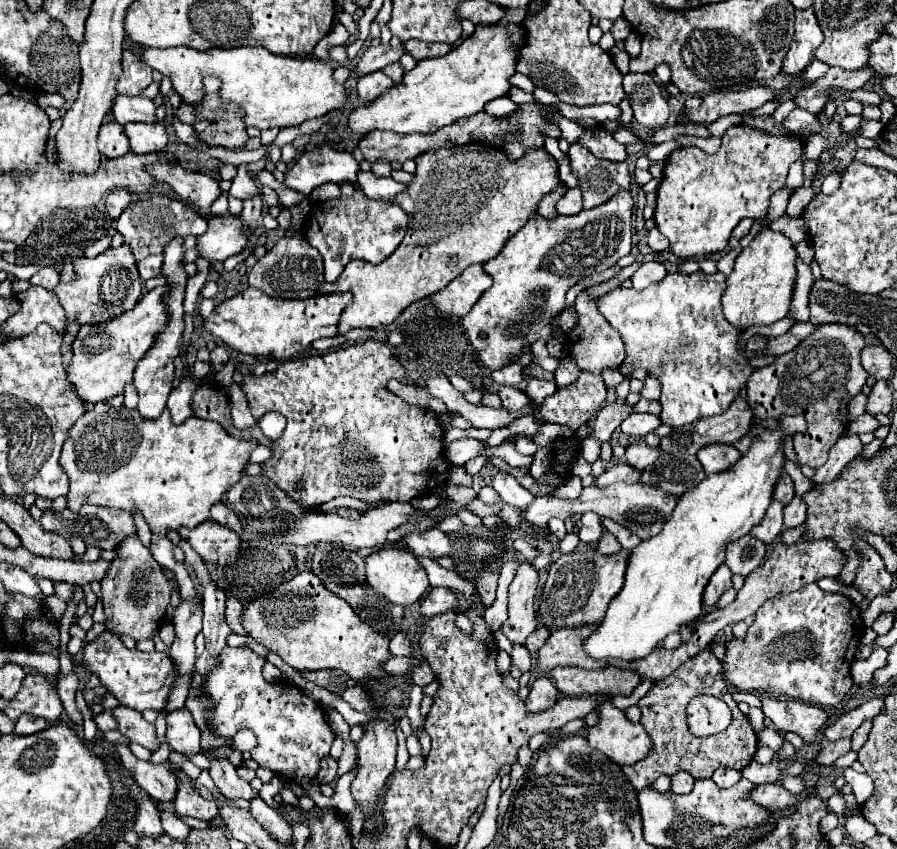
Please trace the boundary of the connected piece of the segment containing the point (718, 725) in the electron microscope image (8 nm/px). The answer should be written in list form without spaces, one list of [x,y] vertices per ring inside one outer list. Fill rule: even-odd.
[[[699,695],[691,699],[691,703],[687,705],[687,725],[695,737],[717,735],[725,731],[729,723],[731,723],[731,711],[725,705],[725,701],[717,697]]]

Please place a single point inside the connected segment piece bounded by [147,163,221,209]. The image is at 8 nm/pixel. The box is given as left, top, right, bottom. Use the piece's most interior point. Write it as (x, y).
(200, 191)

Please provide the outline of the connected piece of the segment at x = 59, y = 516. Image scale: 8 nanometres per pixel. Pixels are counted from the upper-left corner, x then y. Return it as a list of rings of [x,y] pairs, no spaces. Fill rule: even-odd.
[[[83,505],[79,511],[71,511],[69,507],[65,507],[63,511],[43,511],[39,525],[45,531],[55,531],[59,537],[63,539],[71,539],[71,537],[81,537],[85,541],[85,545],[93,545],[99,549],[113,549],[119,541],[123,541],[127,535],[135,533],[135,525],[133,525],[133,517],[129,511],[125,509],[109,509],[109,507],[99,507],[99,505]]]

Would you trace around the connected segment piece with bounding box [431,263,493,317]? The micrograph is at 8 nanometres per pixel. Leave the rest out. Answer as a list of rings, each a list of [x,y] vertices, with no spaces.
[[[481,263],[467,267],[459,277],[455,277],[445,289],[431,295],[431,303],[443,313],[455,313],[465,317],[473,303],[491,287],[491,275],[485,273]]]

